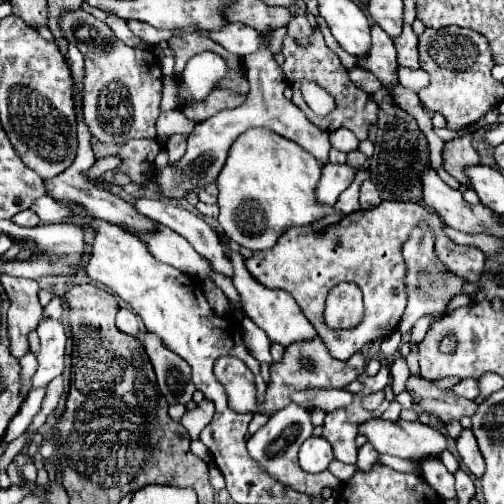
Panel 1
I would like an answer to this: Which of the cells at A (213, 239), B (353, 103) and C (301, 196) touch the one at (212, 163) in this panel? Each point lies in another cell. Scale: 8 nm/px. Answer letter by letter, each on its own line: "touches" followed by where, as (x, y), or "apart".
A: touches (170, 200)
B: touches (318, 127)
C: touches (275, 133)

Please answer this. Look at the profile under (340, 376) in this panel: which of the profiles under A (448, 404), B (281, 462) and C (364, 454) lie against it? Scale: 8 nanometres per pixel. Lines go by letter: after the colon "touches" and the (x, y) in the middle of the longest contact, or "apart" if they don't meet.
A: apart
B: touches (280, 409)
C: apart

